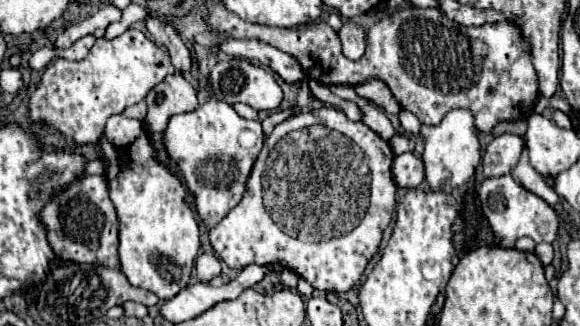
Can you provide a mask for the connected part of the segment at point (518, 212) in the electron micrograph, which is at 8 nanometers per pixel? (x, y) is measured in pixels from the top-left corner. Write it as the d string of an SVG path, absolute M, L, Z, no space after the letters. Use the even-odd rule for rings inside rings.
M504 174L498 178L486 178L480 186L478 192L482 210L494 230L494 234L498 236L498 244L512 248L514 242L522 236L528 236L536 242L554 242L556 234L558 234L558 214L554 212L552 206L544 204L544 200L540 200L540 196L528 192L526 188L520 188L520 184L516 184L512 174Z

